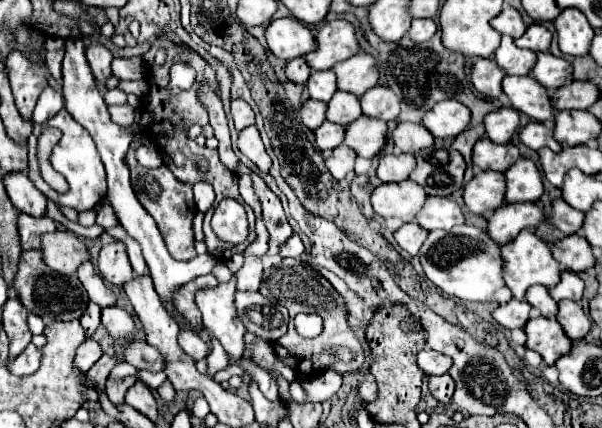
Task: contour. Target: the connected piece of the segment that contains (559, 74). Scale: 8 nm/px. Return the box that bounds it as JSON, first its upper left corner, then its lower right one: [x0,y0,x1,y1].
[532,53,572,89]

